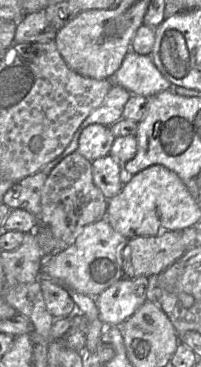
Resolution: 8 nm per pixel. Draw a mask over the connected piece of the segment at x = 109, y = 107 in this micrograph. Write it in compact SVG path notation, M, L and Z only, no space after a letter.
M113 85L107 94L103 104L95 109L80 125L75 132L71 142L65 150L56 157L53 161L46 164L41 171L48 175L51 170L67 155L75 152L78 149L78 143L81 132L91 124L102 124L112 126L114 123L123 118L125 104L132 94L119 85Z

